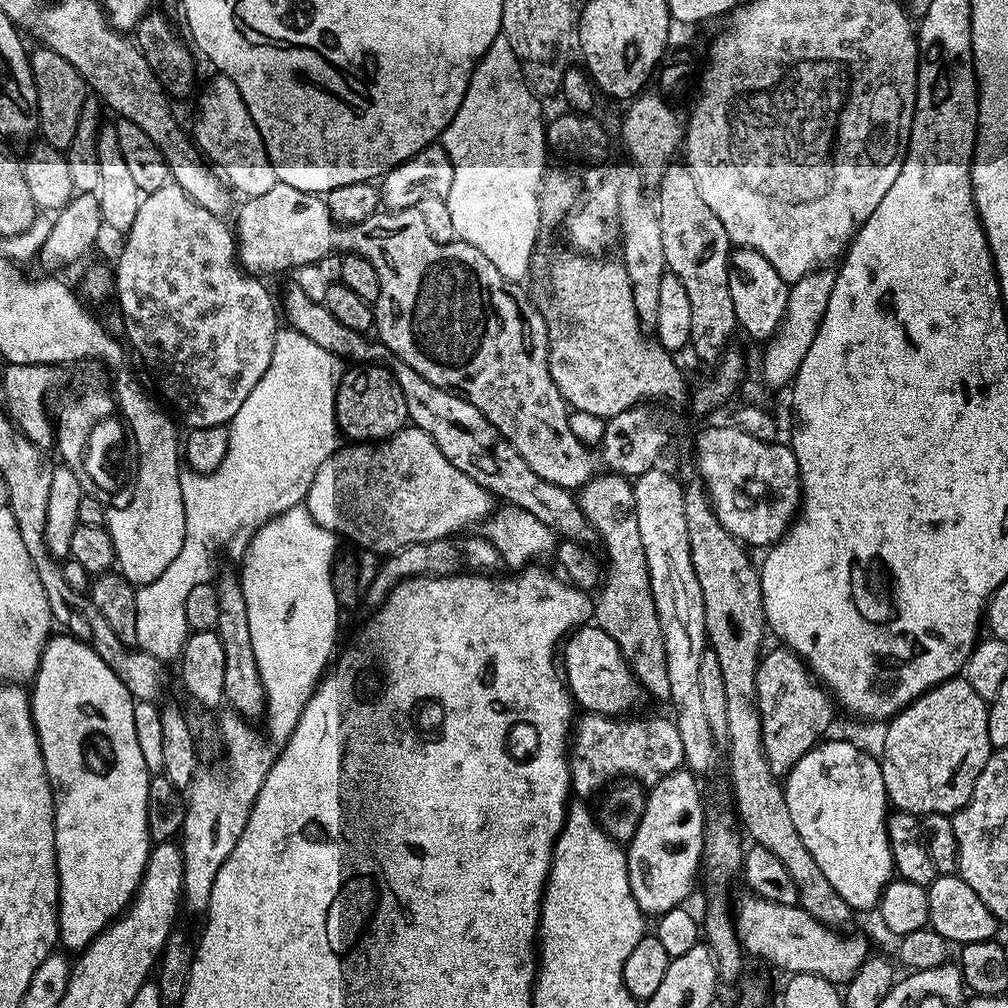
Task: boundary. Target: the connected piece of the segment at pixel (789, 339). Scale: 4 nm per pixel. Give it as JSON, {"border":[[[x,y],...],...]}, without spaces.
{"border":[[[817,270],[789,287],[784,320],[776,335],[763,345],[764,357],[760,360],[760,376],[770,387],[780,388],[783,384],[785,387],[796,379],[802,358],[806,358],[810,342],[814,342],[814,334],[818,334],[818,326],[826,314],[826,302],[830,302],[830,290],[834,290],[835,281],[835,271]]]}

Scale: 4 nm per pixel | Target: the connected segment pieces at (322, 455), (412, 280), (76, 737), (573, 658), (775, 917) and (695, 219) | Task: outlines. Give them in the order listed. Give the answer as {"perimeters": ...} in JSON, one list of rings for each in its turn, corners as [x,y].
{"perimeters":[[[[289,326],[277,331],[274,354],[270,354],[266,374],[262,374],[258,386],[250,390],[246,402],[242,402],[238,414],[234,414],[232,423],[227,425],[229,444],[221,464],[212,472],[203,474],[191,470],[180,473],[182,506],[186,510],[186,538],[182,542],[182,550],[178,550],[178,558],[174,558],[174,562],[154,578],[154,582],[139,585],[136,589],[136,647],[141,652],[161,662],[175,661],[190,635],[186,622],[186,598],[194,586],[211,581],[217,575],[216,547],[225,548],[236,558],[243,557],[253,534],[263,524],[305,503],[310,482],[314,482],[314,474],[318,474],[318,466],[322,466],[322,462],[335,454],[342,444],[342,433],[336,424],[336,395],[345,371],[343,360],[310,341],[305,334]]],[[[276,183],[266,194],[260,194],[257,197],[247,197],[243,203],[245,204],[241,208],[239,205],[234,212],[234,217],[236,216],[236,224],[234,223],[236,258],[243,271],[249,274],[288,271],[288,273],[291,273],[293,270],[307,264],[319,264],[322,258],[336,253],[352,253],[366,258],[370,262],[370,266],[374,266],[374,270],[378,270],[378,286],[380,287],[378,298],[374,305],[374,332],[378,340],[391,350],[395,359],[401,360],[410,366],[411,369],[416,370],[422,378],[426,378],[427,382],[441,387],[442,390],[450,391],[454,395],[461,396],[466,402],[470,402],[471,405],[476,406],[497,430],[513,444],[514,449],[518,450],[518,454],[530,466],[530,470],[534,470],[534,473],[538,474],[539,478],[553,483],[554,486],[562,486],[569,490],[579,490],[598,475],[600,460],[595,456],[594,453],[596,452],[591,447],[582,443],[582,441],[579,441],[571,432],[570,422],[568,421],[570,409],[564,403],[562,394],[557,388],[550,386],[550,370],[548,369],[548,320],[545,313],[541,309],[539,312],[520,293],[520,290],[522,290],[520,284],[512,284],[506,278],[502,278],[502,274],[498,274],[498,270],[492,265],[490,258],[486,258],[486,254],[482,254],[482,250],[474,250],[474,246],[470,246],[466,242],[457,239],[452,240],[449,244],[434,242],[434,238],[430,238],[430,234],[426,230],[426,221],[422,218],[419,207],[398,210],[397,212],[381,210],[375,212],[370,218],[366,218],[366,222],[337,224],[336,219],[330,214],[327,199],[323,195],[294,190],[294,186],[286,186],[282,183]]],[[[71,634],[53,635],[48,643],[44,645],[44,653],[40,656],[40,667],[36,670],[36,675],[30,684],[30,699],[32,702],[32,721],[36,727],[36,737],[42,750],[42,758],[46,766],[48,781],[52,784],[54,799],[56,801],[56,869],[60,879],[60,913],[58,922],[60,923],[59,943],[65,944],[68,948],[83,950],[88,943],[104,931],[129,903],[136,899],[136,891],[140,885],[140,880],[144,876],[144,867],[148,861],[150,851],[150,839],[148,833],[147,816],[147,790],[150,773],[146,766],[146,761],[142,758],[142,750],[138,746],[138,738],[134,734],[134,706],[130,690],[122,686],[118,674],[94,654],[94,650],[88,644],[83,644]]],[[[588,622],[576,629],[563,641],[562,644],[562,675],[564,683],[568,685],[568,692],[572,695],[577,705],[584,707],[583,711],[598,716],[623,717],[625,714],[632,714],[636,703],[645,699],[646,693],[636,675],[630,670],[626,658],[622,658],[622,650],[618,650],[618,642],[606,634],[606,630],[596,627],[595,623]]],[[[744,894],[740,900],[740,905],[735,905],[734,919],[736,922],[736,933],[740,939],[740,945],[744,947],[745,953],[749,957],[761,956],[768,964],[773,964],[776,968],[781,968],[784,974],[814,974],[826,978],[837,986],[847,984],[850,978],[862,966],[864,959],[869,956],[868,940],[864,936],[843,936],[843,931],[835,928],[828,928],[822,922],[814,919],[805,908],[796,904],[779,904],[770,902],[761,896]]],[[[673,163],[667,169],[669,172],[660,184],[658,211],[662,226],[662,251],[666,254],[667,271],[682,282],[690,298],[691,351],[696,351],[702,363],[712,366],[731,345],[728,343],[732,335],[738,332],[728,277],[728,257],[734,245],[722,222],[714,218],[714,210],[710,210],[702,194],[698,194],[698,182],[694,182],[694,174],[687,163],[679,163]]]]}

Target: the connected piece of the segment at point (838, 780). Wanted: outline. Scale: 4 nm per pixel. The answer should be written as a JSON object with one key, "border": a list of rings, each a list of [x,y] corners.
{"border":[[[825,739],[802,754],[798,762],[789,771],[783,781],[786,806],[790,806],[790,818],[794,827],[802,837],[802,843],[814,862],[822,866],[822,874],[830,881],[830,886],[842,894],[842,898],[853,910],[860,908],[875,909],[880,903],[880,898],[894,879],[892,867],[892,851],[888,841],[888,817],[890,805],[886,786],[882,782],[880,761],[875,755],[863,752],[856,744],[848,740]]]}

